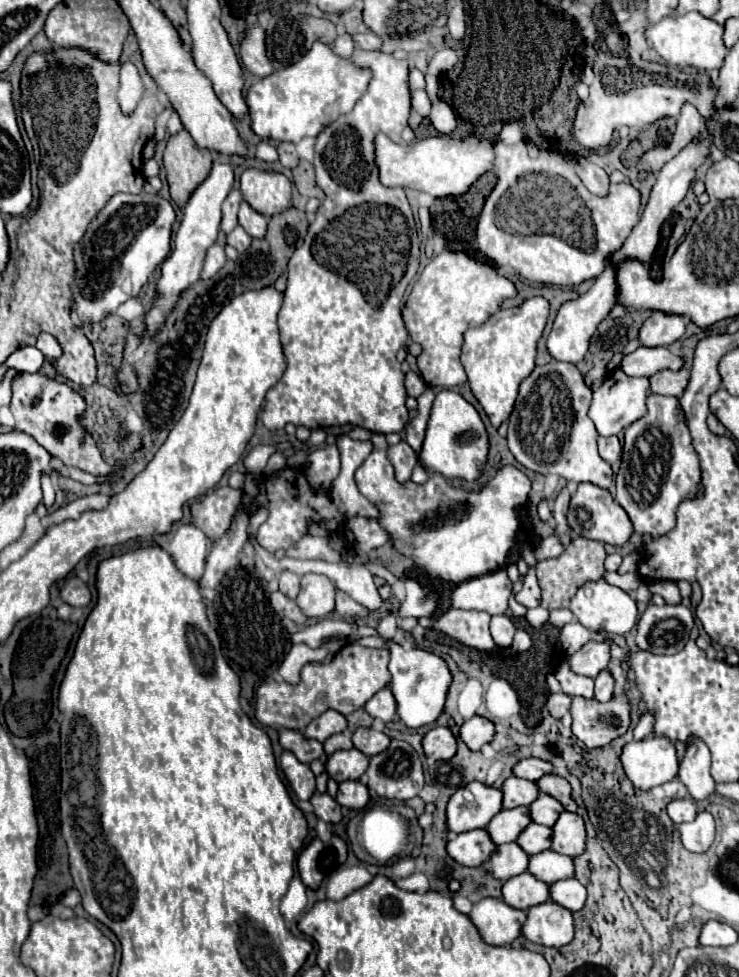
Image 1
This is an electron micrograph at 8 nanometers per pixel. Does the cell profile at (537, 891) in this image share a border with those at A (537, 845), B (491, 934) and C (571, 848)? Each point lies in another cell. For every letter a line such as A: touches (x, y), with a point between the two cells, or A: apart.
A: apart
B: touches (512, 905)
C: apart

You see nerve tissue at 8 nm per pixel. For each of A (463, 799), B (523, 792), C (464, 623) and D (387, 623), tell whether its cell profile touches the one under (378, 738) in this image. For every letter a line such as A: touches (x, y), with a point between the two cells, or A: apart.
A: apart
B: apart
C: apart
D: apart

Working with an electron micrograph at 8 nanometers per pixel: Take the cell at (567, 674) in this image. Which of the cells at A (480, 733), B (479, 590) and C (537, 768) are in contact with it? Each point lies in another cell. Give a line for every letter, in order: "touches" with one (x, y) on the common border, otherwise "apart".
A: apart
B: apart
C: apart

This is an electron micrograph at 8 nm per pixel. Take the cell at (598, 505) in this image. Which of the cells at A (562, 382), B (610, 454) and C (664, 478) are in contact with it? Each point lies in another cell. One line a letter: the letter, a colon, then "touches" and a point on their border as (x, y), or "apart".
A: touches (594, 485)
B: apart
C: touches (624, 511)

